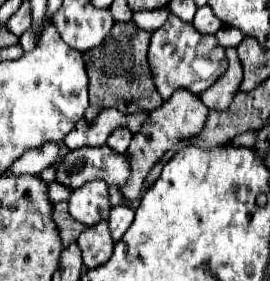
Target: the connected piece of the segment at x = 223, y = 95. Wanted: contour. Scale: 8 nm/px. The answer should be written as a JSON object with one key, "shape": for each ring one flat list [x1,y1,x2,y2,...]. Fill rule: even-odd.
{"shape":[[225,49,227,51,227,61,229,61,229,69,225,71,225,75,221,75,217,79,215,85,211,85,209,89,205,89,199,97,201,101,209,107,209,109,217,109,217,111,225,111,231,105,231,99,235,97,235,93,239,91,239,85,243,81,243,67,241,61,237,57,237,51]]}

